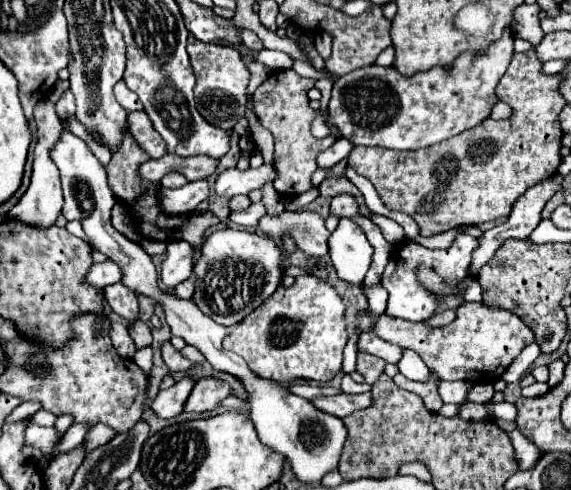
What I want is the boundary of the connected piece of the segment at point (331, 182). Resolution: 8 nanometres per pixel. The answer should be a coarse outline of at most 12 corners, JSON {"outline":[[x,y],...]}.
{"outline":[[327,176],[319,196],[359,196],[361,192],[345,176]]}

